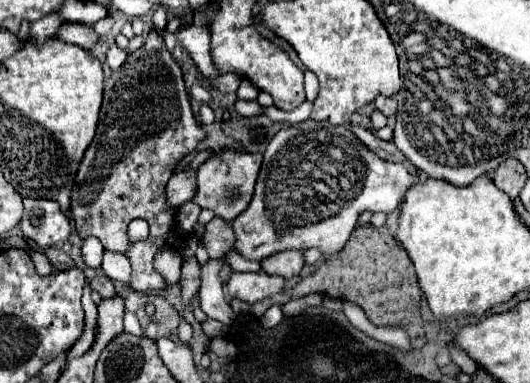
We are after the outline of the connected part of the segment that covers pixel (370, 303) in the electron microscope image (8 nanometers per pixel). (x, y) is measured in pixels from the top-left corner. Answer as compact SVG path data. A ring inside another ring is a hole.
M372 224L356 226L350 240L342 248L342 252L324 260L314 274L306 276L292 290L274 294L266 300L252 304L250 312L256 318L260 318L272 304L282 306L282 304L286 304L286 300L300 298L306 294L326 294L326 296L340 298L340 300L352 300L362 306L362 310L366 312L366 316L372 324L406 330L414 348L422 348L422 344L424 344L424 328L422 328L422 320L420 320L422 290L418 286L416 272L414 272L414 266L412 266L406 250L390 234L388 226L380 226L380 228L376 228Z

